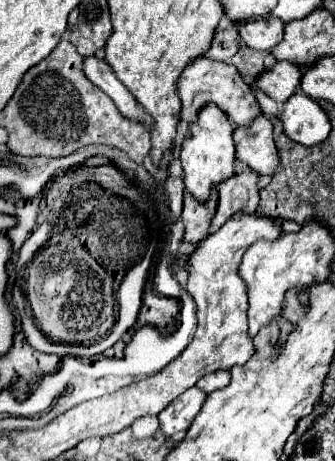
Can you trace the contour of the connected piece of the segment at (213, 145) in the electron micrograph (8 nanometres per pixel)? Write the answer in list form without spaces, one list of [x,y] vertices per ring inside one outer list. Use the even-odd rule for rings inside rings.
[[[207,103],[199,113],[197,121],[189,123],[183,145],[181,145],[181,165],[185,173],[185,187],[189,193],[193,193],[195,199],[205,201],[209,197],[209,191],[215,183],[227,179],[233,173],[233,161],[235,161],[235,145],[233,145],[233,125],[229,123],[227,115],[217,107]]]

